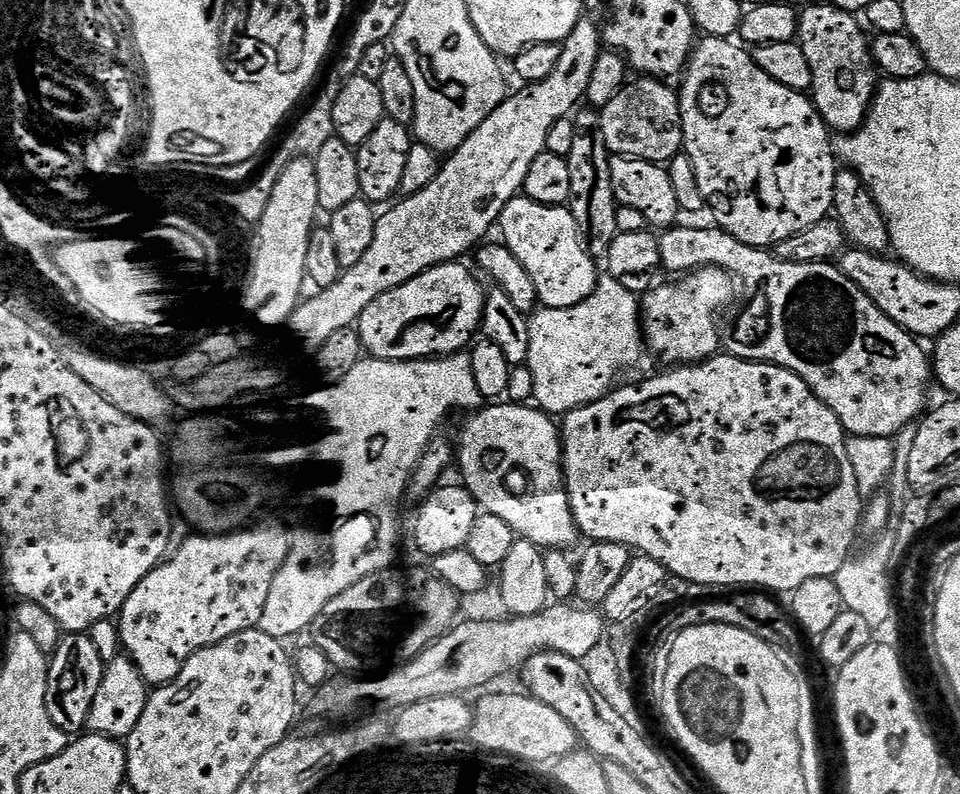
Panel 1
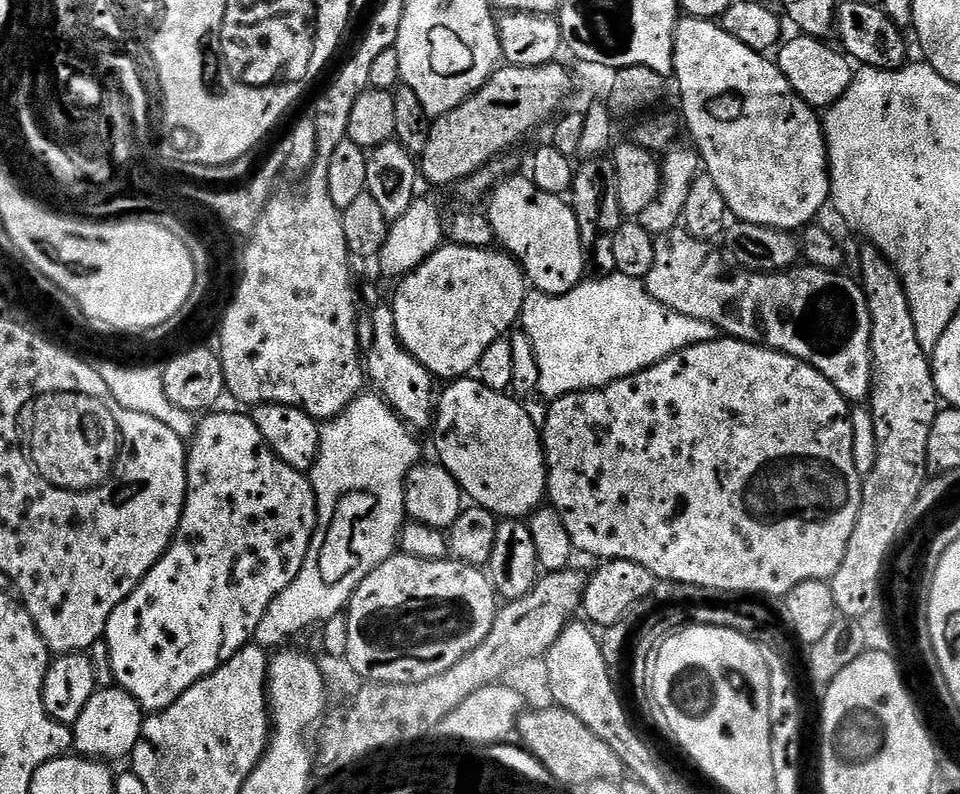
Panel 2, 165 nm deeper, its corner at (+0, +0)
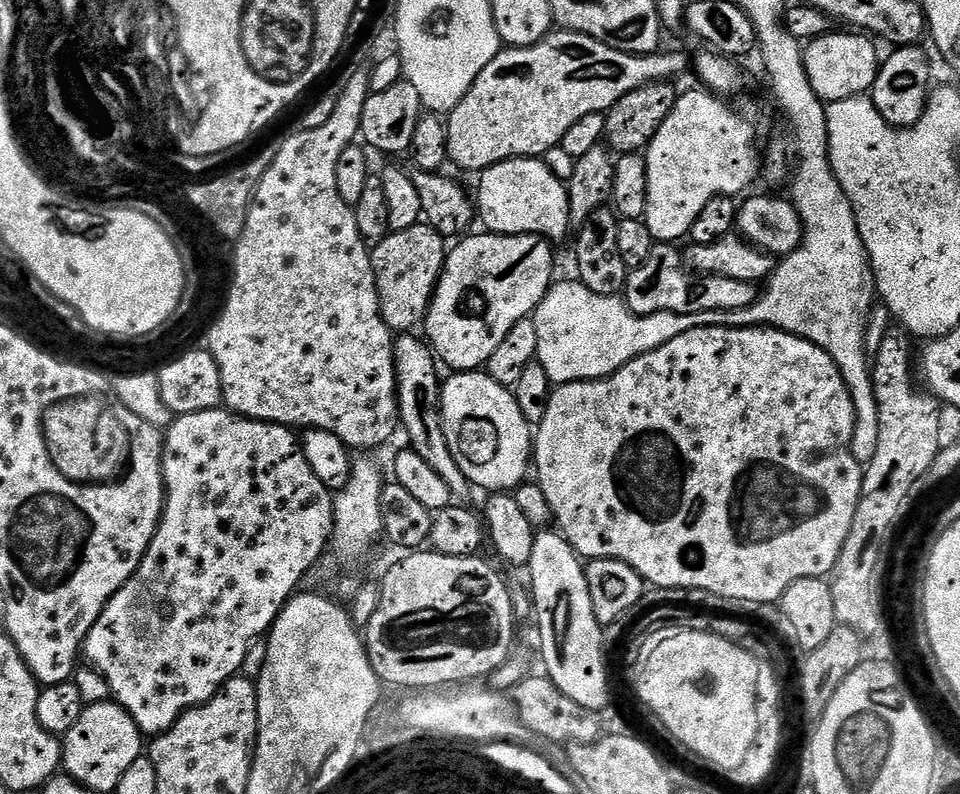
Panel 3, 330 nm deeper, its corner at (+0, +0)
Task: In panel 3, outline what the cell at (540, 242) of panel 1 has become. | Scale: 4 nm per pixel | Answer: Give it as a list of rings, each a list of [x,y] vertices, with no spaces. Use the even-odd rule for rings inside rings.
[[[521,158],[498,162],[479,173],[480,193],[475,193],[478,220],[487,231],[502,236],[543,236],[557,242],[570,232],[568,190],[565,181],[554,178],[540,158]]]

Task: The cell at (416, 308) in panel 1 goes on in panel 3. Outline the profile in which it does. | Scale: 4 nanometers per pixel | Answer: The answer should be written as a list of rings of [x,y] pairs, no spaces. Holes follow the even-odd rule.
[[[490,231],[484,236],[472,235],[465,235],[447,249],[444,269],[422,325],[437,361],[445,369],[452,368],[448,370],[453,373],[483,369],[502,338],[519,320],[533,315],[554,283],[553,245],[543,236],[502,236]]]

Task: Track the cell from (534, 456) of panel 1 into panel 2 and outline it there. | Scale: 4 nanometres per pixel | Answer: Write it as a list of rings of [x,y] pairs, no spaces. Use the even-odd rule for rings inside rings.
[[[461,378],[445,388],[434,421],[439,463],[460,483],[463,495],[472,499],[469,501],[489,508],[497,517],[524,518],[535,512],[548,486],[546,453],[537,421],[535,424],[528,417],[519,399],[490,390],[479,379]]]

